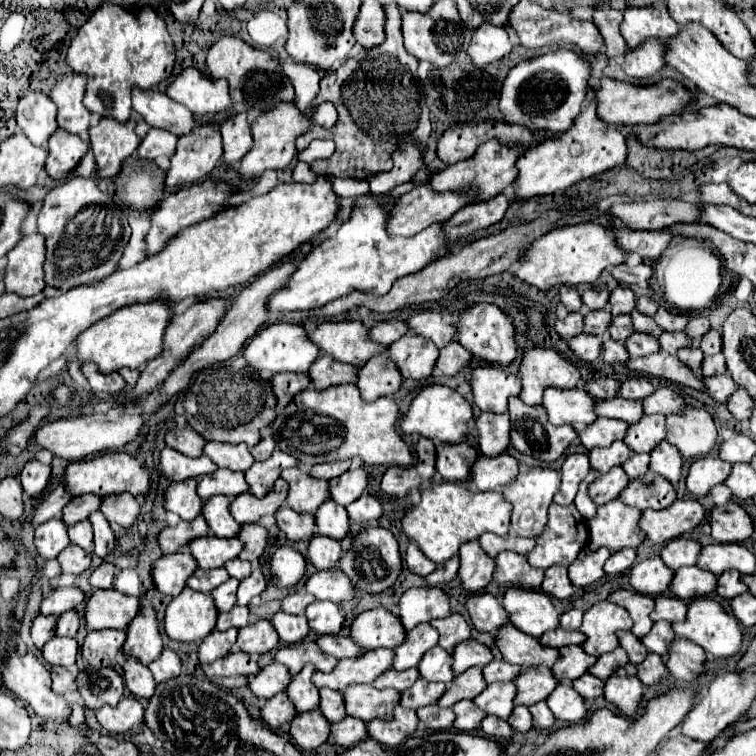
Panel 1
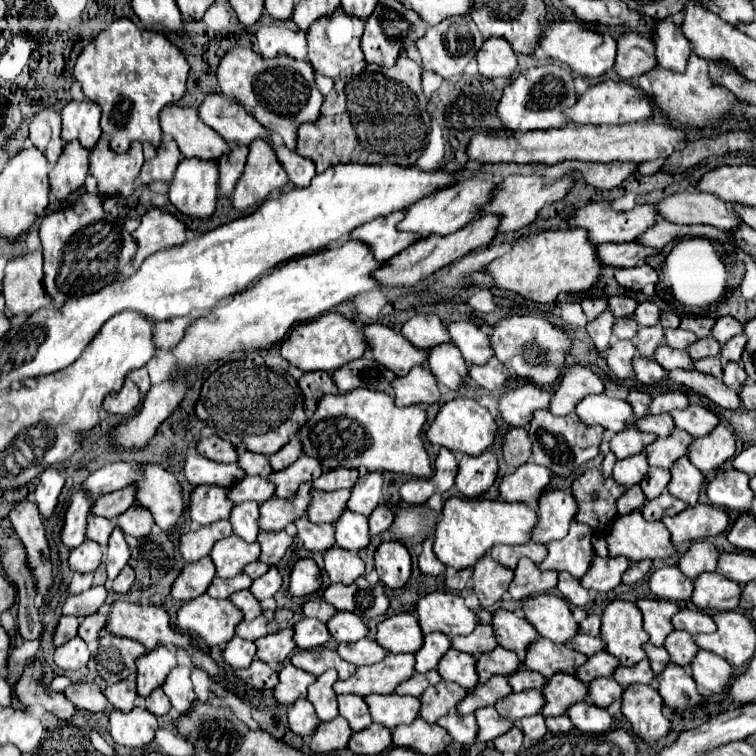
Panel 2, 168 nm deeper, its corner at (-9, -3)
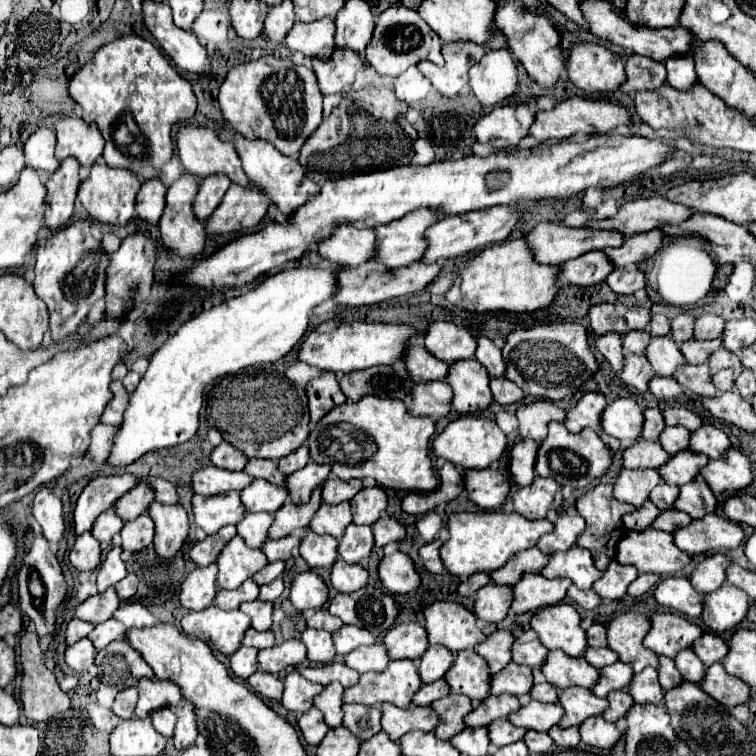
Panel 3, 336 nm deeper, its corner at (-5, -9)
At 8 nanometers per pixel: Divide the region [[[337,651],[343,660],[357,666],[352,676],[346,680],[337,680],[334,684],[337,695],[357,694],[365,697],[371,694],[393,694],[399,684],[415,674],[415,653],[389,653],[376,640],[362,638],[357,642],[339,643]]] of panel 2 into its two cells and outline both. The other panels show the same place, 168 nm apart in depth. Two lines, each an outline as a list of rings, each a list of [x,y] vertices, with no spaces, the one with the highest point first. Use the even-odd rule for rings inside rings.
[[[369,638],[352,643],[339,643],[337,651],[343,660],[357,667],[376,664],[389,654],[376,640]]]
[[[389,653],[376,664],[357,667],[356,672],[346,680],[337,680],[333,689],[337,695],[357,694],[368,696],[371,694],[393,694],[399,684],[410,679],[415,674],[415,653]]]

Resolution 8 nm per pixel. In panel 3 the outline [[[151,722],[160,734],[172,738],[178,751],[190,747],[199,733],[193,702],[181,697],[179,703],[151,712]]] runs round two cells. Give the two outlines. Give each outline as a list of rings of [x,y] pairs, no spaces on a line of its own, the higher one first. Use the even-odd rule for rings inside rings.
[[[181,697],[179,703],[169,705],[170,711],[177,717],[174,734],[171,737],[178,751],[190,747],[199,733],[193,702]]]
[[[162,707],[151,712],[151,722],[160,734],[167,739],[172,737],[175,730],[177,717],[170,711],[169,707]]]

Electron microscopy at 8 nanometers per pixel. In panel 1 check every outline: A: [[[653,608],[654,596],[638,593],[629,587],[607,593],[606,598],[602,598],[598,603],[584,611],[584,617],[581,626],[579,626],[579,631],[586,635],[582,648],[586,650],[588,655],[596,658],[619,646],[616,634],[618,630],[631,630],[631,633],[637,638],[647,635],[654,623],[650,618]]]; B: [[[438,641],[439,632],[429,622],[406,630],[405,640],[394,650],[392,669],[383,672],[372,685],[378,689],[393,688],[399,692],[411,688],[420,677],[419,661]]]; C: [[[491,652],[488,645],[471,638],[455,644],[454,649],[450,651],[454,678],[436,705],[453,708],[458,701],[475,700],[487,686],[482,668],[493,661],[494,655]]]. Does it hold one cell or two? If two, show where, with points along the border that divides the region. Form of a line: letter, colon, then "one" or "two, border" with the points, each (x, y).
A: two, border (605, 598), (624, 608), (632, 621), (630, 629)
B: two, border (392, 668), (397, 670), (404, 670), (409, 667), (417, 668)
C: two, border (482, 667), (476, 665), (454, 674)

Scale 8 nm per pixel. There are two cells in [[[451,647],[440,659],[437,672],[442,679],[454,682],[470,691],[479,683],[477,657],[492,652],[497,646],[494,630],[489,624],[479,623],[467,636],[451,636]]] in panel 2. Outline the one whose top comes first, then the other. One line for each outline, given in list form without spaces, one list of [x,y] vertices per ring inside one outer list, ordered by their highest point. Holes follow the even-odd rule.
[[[479,623],[467,636],[451,636],[451,647],[473,656],[492,652],[497,646],[494,630],[489,624]]]
[[[450,647],[446,655],[440,659],[437,672],[442,679],[459,684],[470,691],[479,683],[476,664],[477,656]]]

